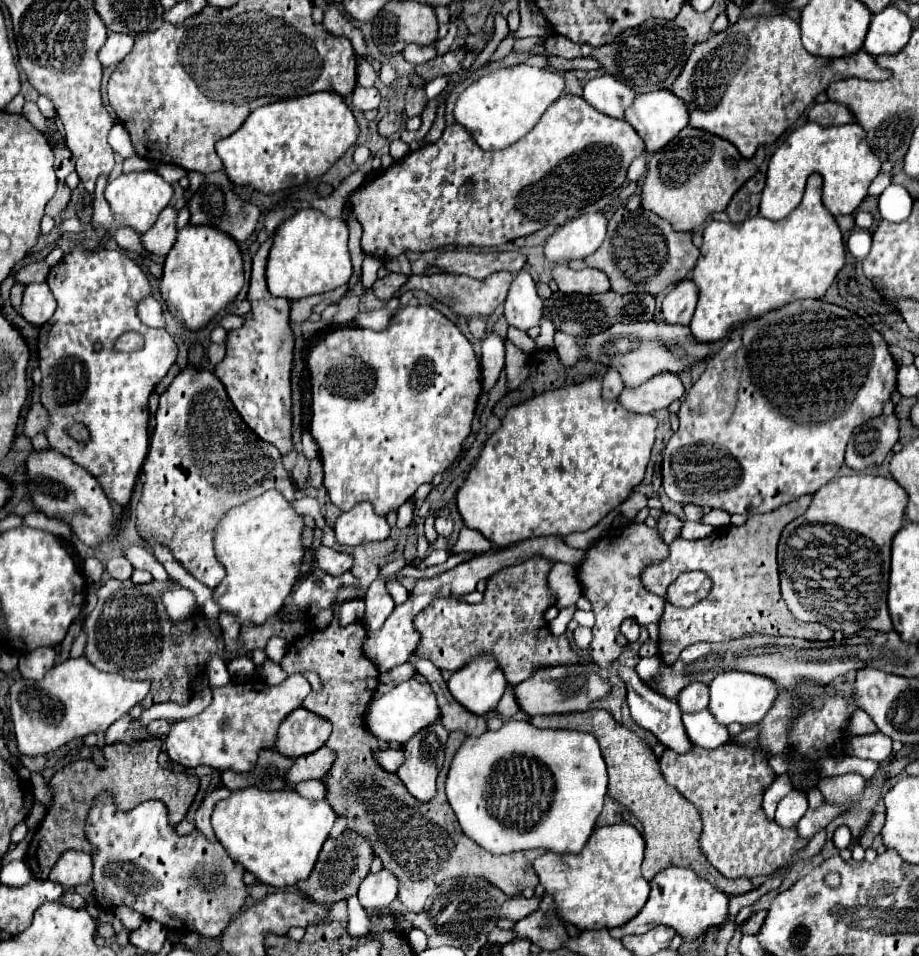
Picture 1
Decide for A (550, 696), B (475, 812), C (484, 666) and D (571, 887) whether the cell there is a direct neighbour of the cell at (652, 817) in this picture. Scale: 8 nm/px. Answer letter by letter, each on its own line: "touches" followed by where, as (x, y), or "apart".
A: touches (559, 714)
B: touches (581, 731)
C: apart
D: touches (643, 858)

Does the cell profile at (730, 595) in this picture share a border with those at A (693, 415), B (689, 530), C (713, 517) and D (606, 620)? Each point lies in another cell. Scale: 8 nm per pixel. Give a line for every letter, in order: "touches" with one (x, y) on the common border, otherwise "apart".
A: touches (780, 505)
B: touches (697, 538)
C: touches (722, 526)
D: touches (643, 572)

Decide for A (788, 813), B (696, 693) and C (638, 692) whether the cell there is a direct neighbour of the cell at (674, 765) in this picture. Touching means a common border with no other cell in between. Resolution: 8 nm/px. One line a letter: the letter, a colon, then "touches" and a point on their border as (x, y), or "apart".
A: touches (783, 826)
B: apart
C: touches (679, 752)

